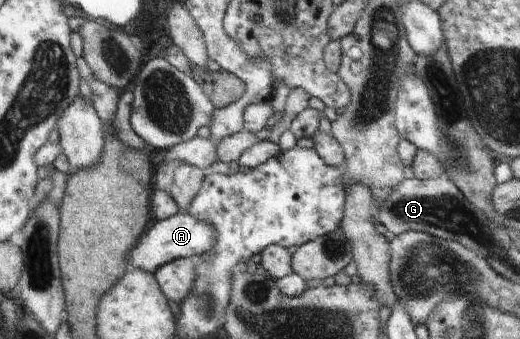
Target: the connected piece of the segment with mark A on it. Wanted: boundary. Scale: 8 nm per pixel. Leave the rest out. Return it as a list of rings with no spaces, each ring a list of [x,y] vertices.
[[[178,211],[171,217],[155,220],[148,232],[135,242],[131,253],[128,253],[128,266],[134,271],[155,274],[162,266],[182,257],[196,259],[201,254],[211,251],[215,245],[215,231],[209,225],[194,218],[186,211]]]

